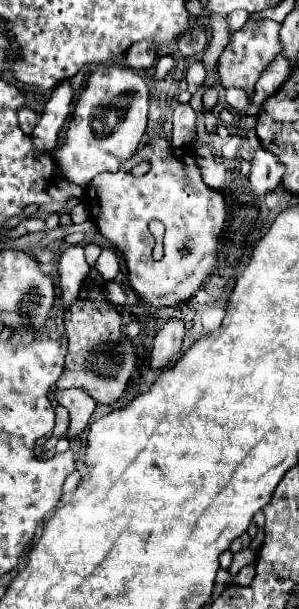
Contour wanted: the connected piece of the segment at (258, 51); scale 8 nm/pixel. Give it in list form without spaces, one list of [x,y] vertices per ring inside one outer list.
[[[249,19],[239,31],[235,31],[233,35],[231,35],[231,41],[229,41],[229,45],[225,47],[225,51],[223,51],[223,55],[219,57],[219,73],[225,69],[225,81],[221,81],[223,83],[223,87],[225,87],[225,91],[227,91],[227,99],[229,99],[229,105],[233,105],[233,107],[243,107],[243,103],[247,105],[247,101],[251,99],[251,95],[245,99],[245,101],[241,101],[239,105],[237,105],[237,87],[241,85],[241,83],[255,83],[257,79],[259,79],[259,75],[261,75],[261,69],[265,69],[275,57],[277,57],[277,53],[281,51],[281,45],[279,45],[279,23],[275,23],[275,21],[271,21],[271,19],[259,19],[259,21],[253,21],[253,19]]]

